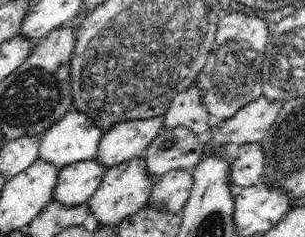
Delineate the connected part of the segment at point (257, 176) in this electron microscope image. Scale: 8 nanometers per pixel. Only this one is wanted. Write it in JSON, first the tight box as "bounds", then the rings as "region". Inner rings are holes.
{"bounds":[231,141,265,190],"region":[[[261,141],[242,145],[231,163],[231,185],[238,190],[254,186],[263,180],[265,167],[265,150]]]}

